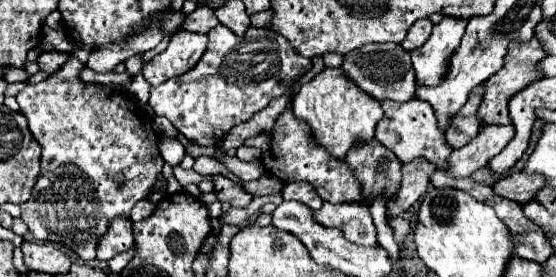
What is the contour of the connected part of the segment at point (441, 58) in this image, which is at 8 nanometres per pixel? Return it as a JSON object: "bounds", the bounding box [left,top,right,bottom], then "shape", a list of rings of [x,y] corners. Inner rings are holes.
{"bounds":[410,17,466,87],"shape":[[[444,17],[438,25],[434,25],[430,39],[422,47],[410,51],[418,87],[436,87],[442,83],[448,73],[450,57],[462,41],[464,29],[466,23],[462,23],[462,19]]]}

